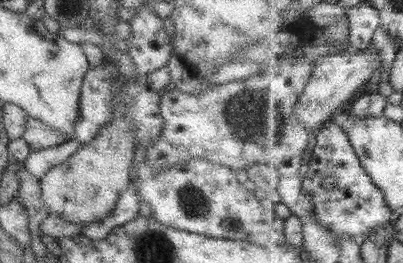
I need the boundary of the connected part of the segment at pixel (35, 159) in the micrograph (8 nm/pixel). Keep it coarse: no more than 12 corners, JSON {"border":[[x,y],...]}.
{"border":[[76,139],[31,152],[23,165],[40,180],[79,147]]}

